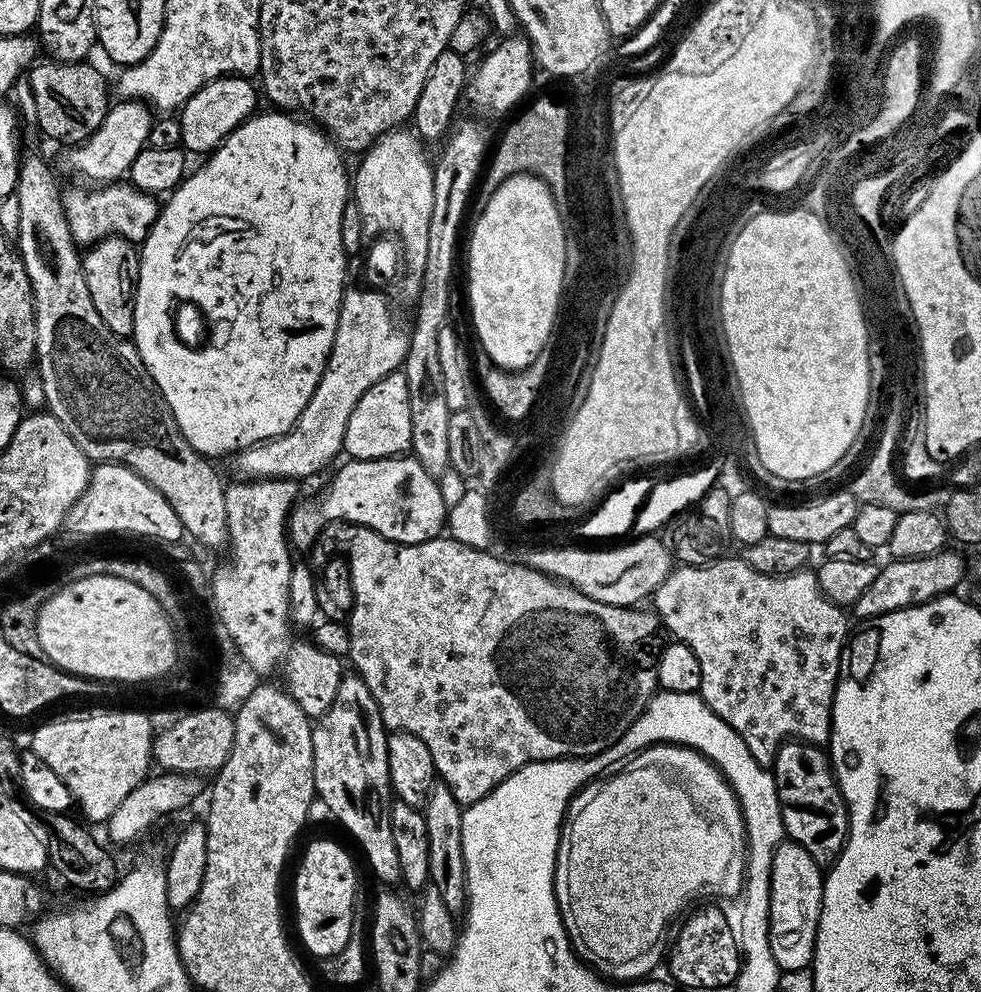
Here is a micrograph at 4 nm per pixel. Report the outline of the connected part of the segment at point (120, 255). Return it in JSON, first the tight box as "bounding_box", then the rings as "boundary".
{"bounding_box":[83,236,140,338],"boundary":[[[107,236],[105,240],[100,240],[91,245],[83,253],[84,273],[86,274],[86,286],[90,289],[90,298],[94,302],[94,310],[102,317],[102,322],[110,326],[114,334],[125,338],[131,337],[134,330],[134,306],[136,305],[136,283],[140,277],[140,254],[137,245],[129,242],[121,236]]]}

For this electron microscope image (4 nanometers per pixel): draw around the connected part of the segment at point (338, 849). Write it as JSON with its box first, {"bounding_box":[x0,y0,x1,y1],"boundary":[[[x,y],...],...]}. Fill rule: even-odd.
{"bounding_box":[296,840,356,958],"boundary":[[[316,840],[304,852],[300,860],[300,869],[296,872],[296,928],[300,931],[300,940],[316,955],[316,958],[333,956],[346,946],[354,930],[352,915],[356,912],[356,868],[352,865],[352,856],[340,844],[332,840]]]}

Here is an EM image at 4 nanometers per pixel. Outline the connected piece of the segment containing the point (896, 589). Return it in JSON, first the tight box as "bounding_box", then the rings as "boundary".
{"bounding_box":[854,550,964,618],"boundary":[[[945,550],[943,552],[935,552],[929,556],[922,558],[914,558],[913,560],[892,560],[888,562],[885,568],[881,567],[877,571],[874,582],[870,582],[870,590],[866,590],[866,594],[862,594],[862,598],[858,598],[858,602],[854,606],[854,612],[864,616],[860,618],[871,618],[881,616],[887,612],[894,610],[902,610],[909,608],[915,604],[924,604],[927,600],[933,600],[935,596],[942,596],[953,591],[952,588],[964,576],[964,560],[956,552]]]}

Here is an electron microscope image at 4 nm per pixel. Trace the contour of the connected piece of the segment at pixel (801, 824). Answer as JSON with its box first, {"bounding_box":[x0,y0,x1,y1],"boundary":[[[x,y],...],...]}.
{"bounding_box":[770,740,848,866],"boundary":[[[787,740],[778,750],[770,771],[778,790],[785,837],[802,846],[818,865],[830,866],[840,857],[848,840],[848,803],[840,793],[829,753],[818,744]]]}

